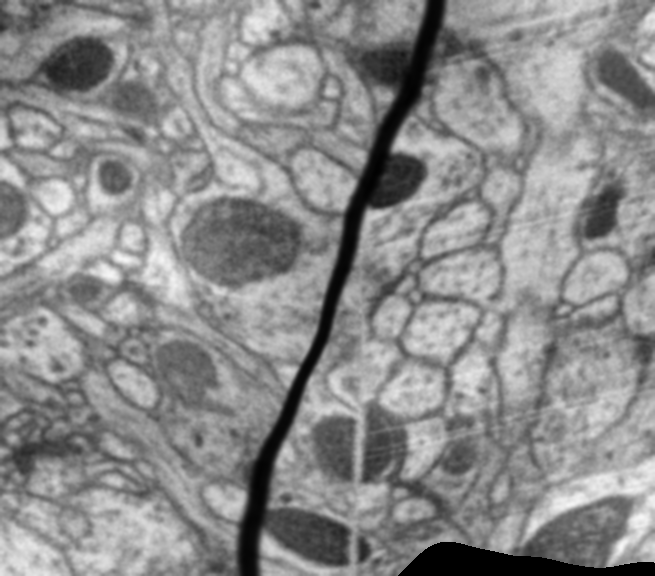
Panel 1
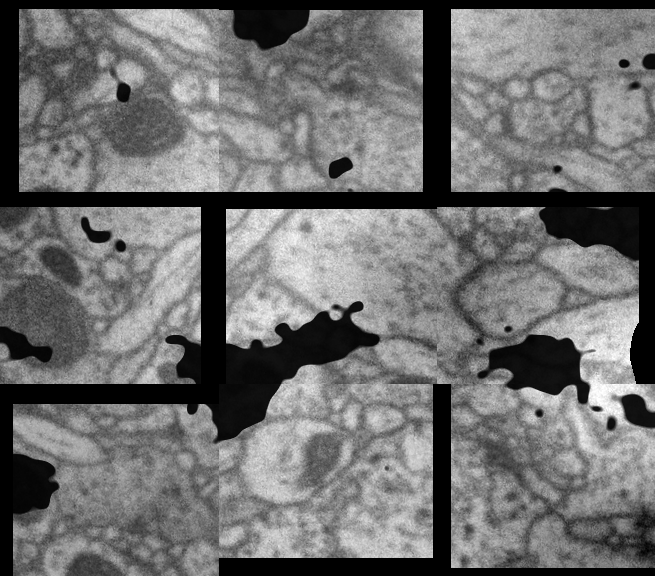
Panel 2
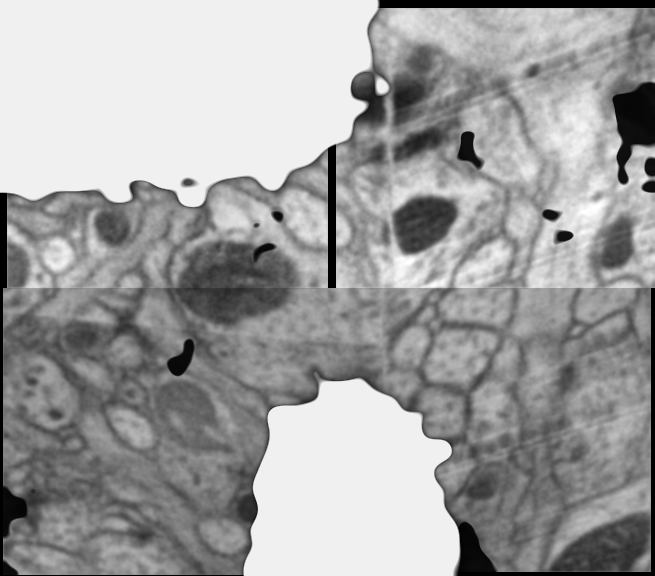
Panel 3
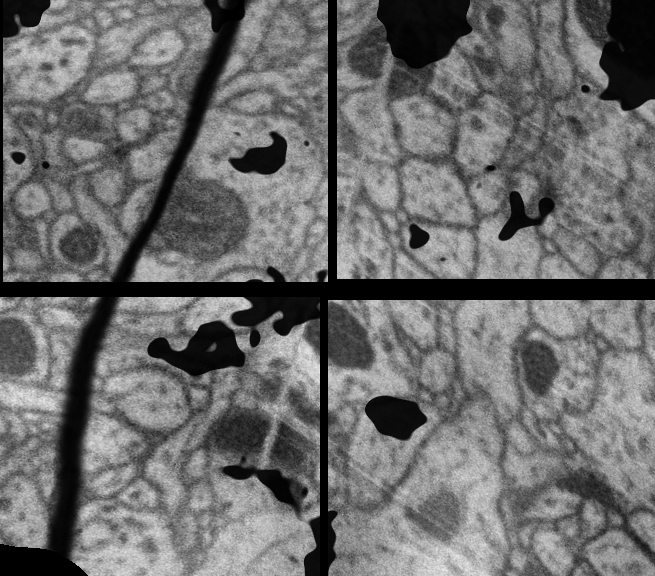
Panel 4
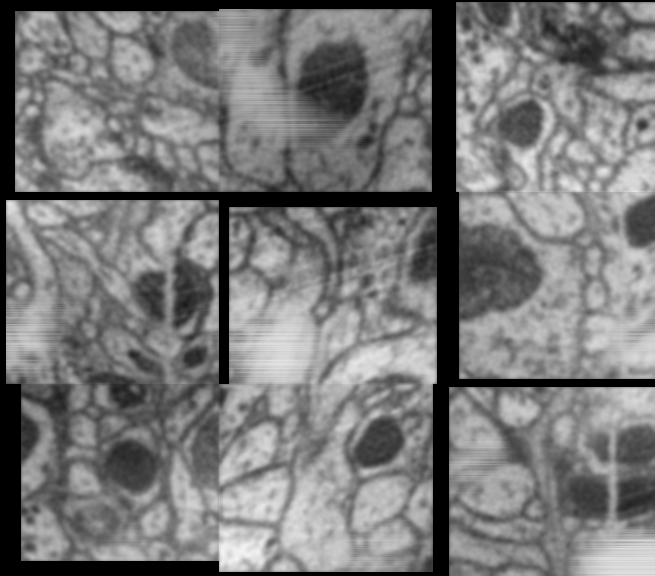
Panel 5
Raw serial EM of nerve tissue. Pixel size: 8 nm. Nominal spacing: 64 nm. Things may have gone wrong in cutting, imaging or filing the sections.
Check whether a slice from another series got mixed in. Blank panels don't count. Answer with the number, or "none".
2

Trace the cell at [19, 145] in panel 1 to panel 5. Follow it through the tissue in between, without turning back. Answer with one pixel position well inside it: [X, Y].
[461, 52]

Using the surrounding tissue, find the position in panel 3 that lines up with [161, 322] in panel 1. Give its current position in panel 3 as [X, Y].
[158, 364]

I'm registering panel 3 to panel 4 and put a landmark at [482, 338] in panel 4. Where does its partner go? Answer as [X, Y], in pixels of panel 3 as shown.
[555, 259]

